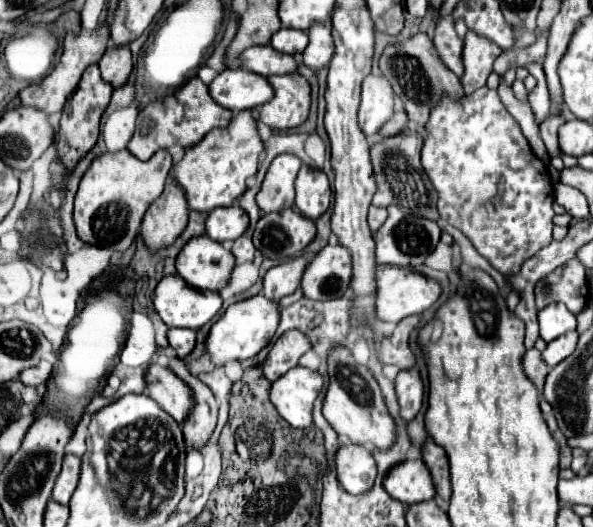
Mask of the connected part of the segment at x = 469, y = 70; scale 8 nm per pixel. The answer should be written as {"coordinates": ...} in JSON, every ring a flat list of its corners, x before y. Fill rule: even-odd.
{"coordinates":[[470,31,464,41,464,75,462,85,466,95,472,95,476,89,486,85,488,75,492,73,492,63,502,51,496,45,490,45,490,41,482,41,482,37,474,37]]}

